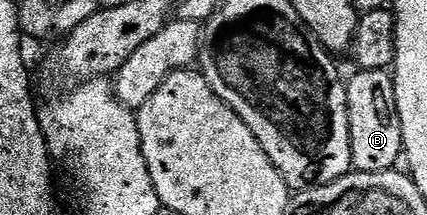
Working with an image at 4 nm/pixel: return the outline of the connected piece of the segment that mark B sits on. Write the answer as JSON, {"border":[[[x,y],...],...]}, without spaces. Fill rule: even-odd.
{"border":[[[359,69],[356,74],[352,81],[346,82],[351,167],[356,173],[385,173],[393,169],[397,158],[404,156],[401,119],[395,98],[395,79],[385,69]]]}

